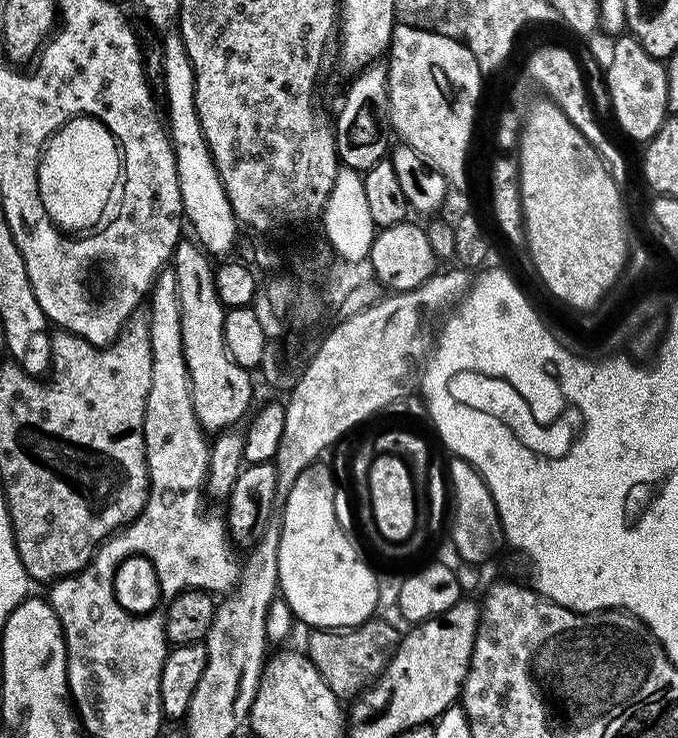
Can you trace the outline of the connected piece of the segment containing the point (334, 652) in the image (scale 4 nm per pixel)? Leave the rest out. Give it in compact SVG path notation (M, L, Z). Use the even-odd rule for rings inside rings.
M373 618L357 624L355 628L317 628L307 634L306 655L310 662L314 662L318 674L322 674L326 686L330 686L330 690L338 697L355 698L373 683L391 662L400 644L402 632L384 620Z

